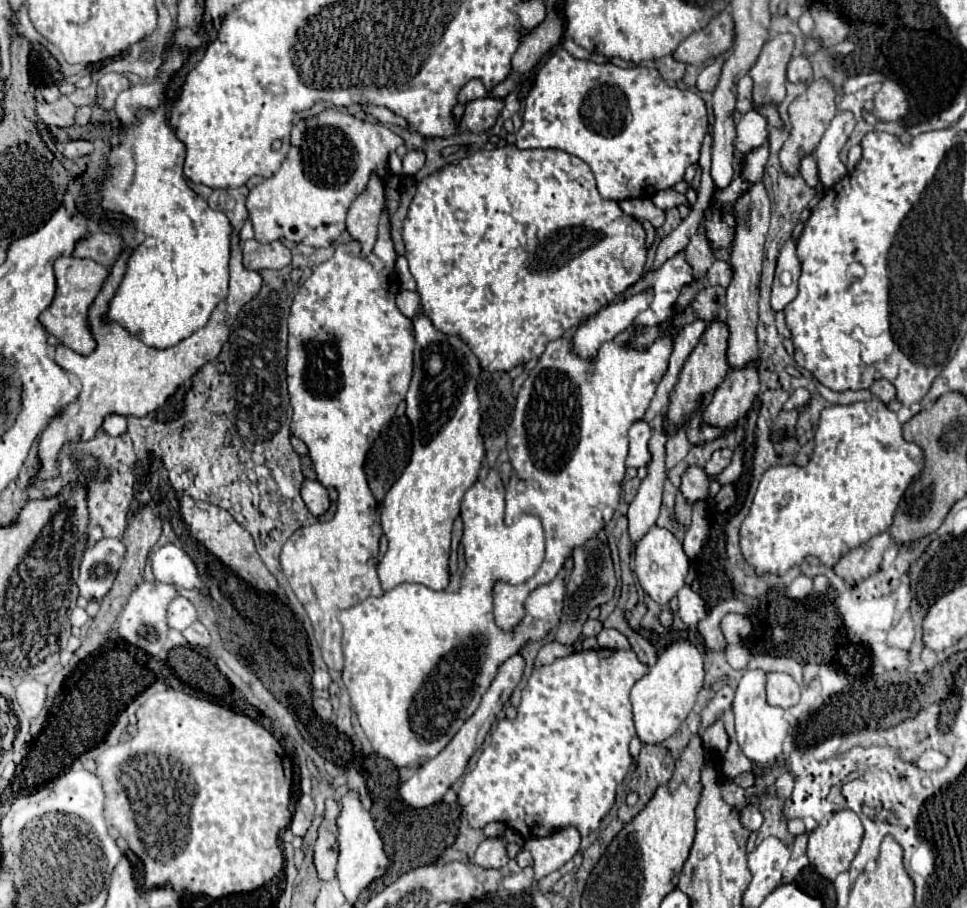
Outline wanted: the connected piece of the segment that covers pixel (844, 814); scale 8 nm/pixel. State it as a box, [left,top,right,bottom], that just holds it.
[806,810,864,882]

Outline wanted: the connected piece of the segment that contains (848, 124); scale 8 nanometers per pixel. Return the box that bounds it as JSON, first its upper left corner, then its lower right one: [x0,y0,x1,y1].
[814,112,856,184]

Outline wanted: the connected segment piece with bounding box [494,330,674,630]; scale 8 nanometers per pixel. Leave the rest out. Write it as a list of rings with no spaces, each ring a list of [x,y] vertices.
[[[632,330],[622,332],[612,342],[606,342],[598,350],[598,358],[594,364],[584,362],[582,358],[576,358],[576,354],[572,354],[570,336],[550,342],[516,396],[514,418],[508,428],[508,454],[514,476],[506,486],[504,522],[508,522],[510,526],[524,512],[540,516],[546,532],[546,558],[540,570],[528,582],[520,586],[498,582],[494,586],[494,616],[496,624],[504,630],[512,630],[512,626],[516,626],[520,618],[524,618],[524,598],[534,588],[552,582],[572,550],[576,546],[582,546],[588,538],[594,538],[598,530],[604,528],[614,516],[620,500],[620,484],[626,472],[624,460],[628,454],[628,430],[632,422],[640,420],[648,410],[656,386],[668,368],[668,358],[674,344],[672,338],[662,338],[656,340],[648,350],[638,352],[626,346],[630,336]]]

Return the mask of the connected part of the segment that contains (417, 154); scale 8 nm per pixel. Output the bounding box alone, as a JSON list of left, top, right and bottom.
[402,150,426,178]

